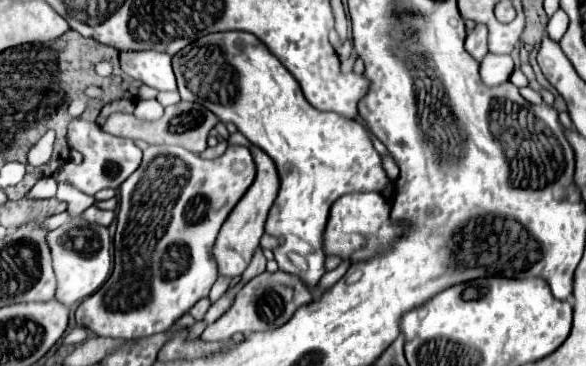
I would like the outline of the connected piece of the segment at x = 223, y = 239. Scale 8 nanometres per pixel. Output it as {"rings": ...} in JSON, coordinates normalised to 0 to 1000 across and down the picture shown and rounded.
{"rings":[[[403,358],[399,369],[392,369],[389,385],[396,396],[416,396],[416,402],[423,402],[427,418],[430,418],[430,434],[437,445],[437,489],[433,489],[433,500],[427,505],[427,516],[416,527],[416,538],[406,549],[406,560],[389,587],[386,609],[379,615],[379,626],[372,637],[369,669],[365,669],[365,702],[372,713],[375,751],[406,757],[406,751],[416,746],[416,735],[423,730],[433,686],[444,669],[444,648],[451,637],[451,609],[454,609],[457,577],[461,577],[461,566],[464,566],[464,555],[468,555],[468,544],[474,533],[474,516],[478,516],[478,489],[474,489],[474,467],[471,467],[468,440],[447,407],[440,407],[437,396],[430,396],[413,363]]]}

